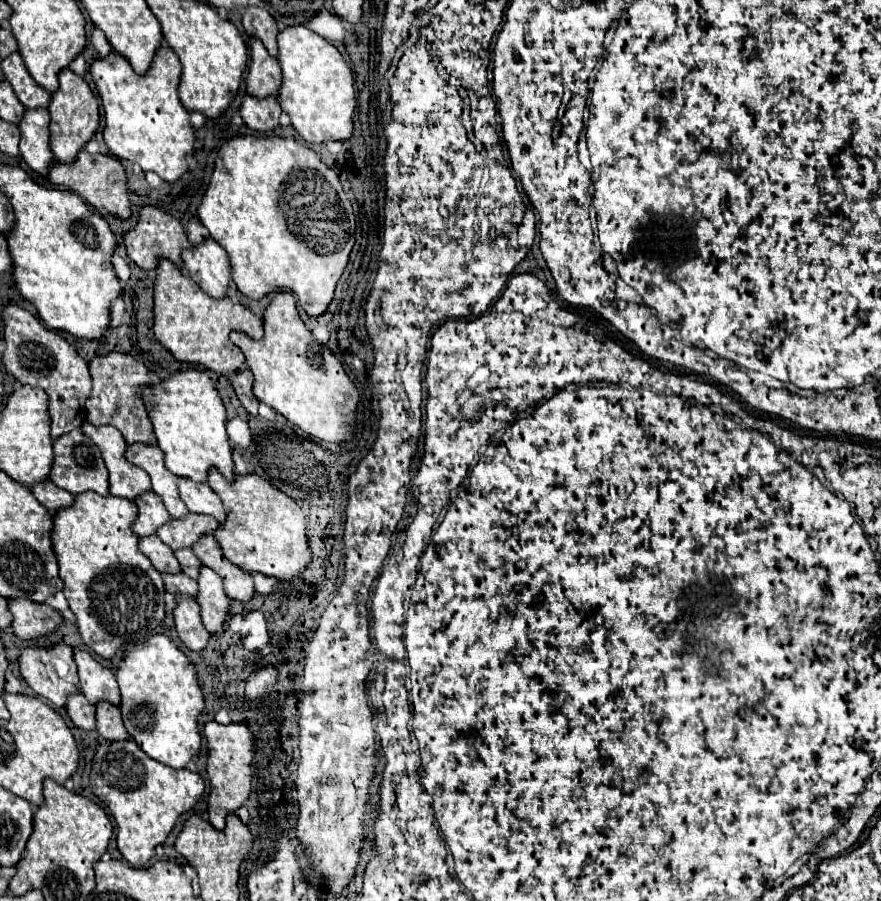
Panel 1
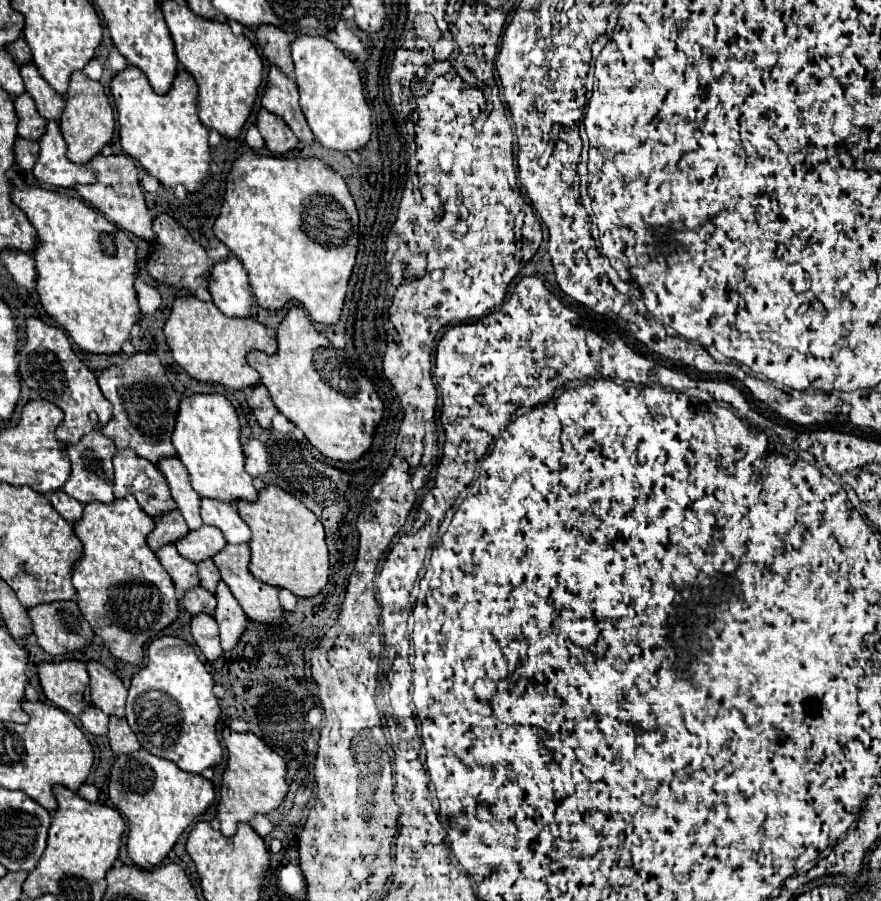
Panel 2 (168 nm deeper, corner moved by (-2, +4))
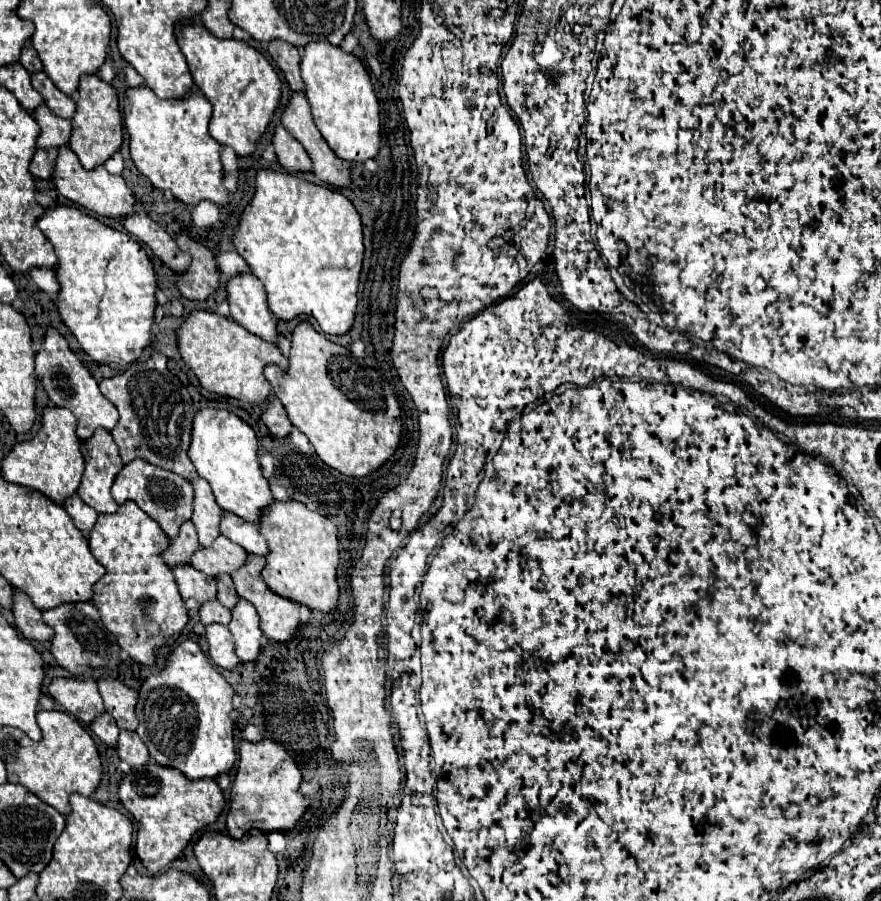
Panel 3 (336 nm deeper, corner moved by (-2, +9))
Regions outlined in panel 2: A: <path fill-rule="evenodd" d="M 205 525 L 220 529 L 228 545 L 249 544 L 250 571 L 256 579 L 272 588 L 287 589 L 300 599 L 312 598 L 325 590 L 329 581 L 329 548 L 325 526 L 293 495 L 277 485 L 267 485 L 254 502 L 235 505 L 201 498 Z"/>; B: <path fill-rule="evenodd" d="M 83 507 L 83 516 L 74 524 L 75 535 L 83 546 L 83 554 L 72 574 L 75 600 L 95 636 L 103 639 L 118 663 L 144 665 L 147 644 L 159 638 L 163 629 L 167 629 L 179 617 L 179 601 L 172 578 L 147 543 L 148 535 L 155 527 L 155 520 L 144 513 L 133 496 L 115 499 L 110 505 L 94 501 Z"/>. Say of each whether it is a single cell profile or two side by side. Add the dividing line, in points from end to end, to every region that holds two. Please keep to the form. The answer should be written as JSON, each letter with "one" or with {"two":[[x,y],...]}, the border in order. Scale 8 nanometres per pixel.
{"A":{"two":[[235,505],[239,516],[251,532],[249,544]]},"B":"one"}

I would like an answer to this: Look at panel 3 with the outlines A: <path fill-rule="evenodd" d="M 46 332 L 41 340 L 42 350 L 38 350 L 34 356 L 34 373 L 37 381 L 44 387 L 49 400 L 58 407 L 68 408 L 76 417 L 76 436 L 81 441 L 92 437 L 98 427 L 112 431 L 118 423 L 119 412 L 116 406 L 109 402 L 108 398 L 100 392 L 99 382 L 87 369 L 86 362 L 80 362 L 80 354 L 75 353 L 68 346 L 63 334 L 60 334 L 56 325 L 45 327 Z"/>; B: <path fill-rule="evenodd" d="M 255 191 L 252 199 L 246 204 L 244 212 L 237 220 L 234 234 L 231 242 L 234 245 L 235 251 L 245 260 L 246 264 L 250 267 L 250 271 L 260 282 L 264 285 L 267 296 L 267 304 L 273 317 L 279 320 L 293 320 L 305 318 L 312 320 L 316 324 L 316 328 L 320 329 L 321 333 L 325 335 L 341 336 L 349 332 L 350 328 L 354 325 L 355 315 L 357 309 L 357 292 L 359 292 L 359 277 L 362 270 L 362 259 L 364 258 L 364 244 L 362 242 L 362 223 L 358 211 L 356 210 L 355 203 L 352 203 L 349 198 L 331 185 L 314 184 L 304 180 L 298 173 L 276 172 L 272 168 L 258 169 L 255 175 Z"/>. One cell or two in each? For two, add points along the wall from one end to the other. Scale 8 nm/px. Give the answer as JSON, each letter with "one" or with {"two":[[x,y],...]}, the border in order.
{"A":"one","B":"one"}

